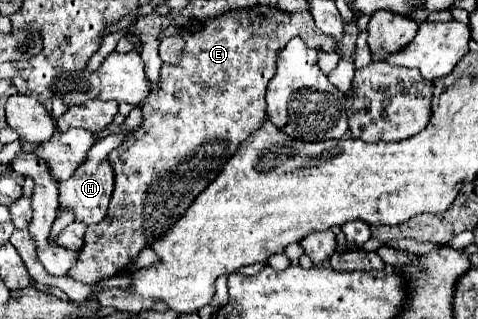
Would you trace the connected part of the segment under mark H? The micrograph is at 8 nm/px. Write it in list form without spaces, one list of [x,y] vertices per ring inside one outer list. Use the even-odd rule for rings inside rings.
[[[121,131],[117,135],[107,135],[107,137],[99,139],[89,149],[89,155],[85,157],[85,163],[81,163],[81,167],[77,167],[77,171],[67,181],[59,183],[59,203],[61,203],[63,209],[75,211],[77,221],[81,221],[85,225],[93,225],[93,223],[99,223],[99,221],[105,219],[107,205],[109,205],[111,193],[113,193],[113,181],[115,181],[115,173],[113,173],[113,167],[109,165],[107,155],[123,143],[127,133],[131,133],[131,131]]]

